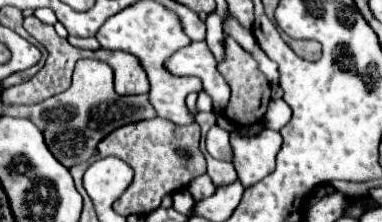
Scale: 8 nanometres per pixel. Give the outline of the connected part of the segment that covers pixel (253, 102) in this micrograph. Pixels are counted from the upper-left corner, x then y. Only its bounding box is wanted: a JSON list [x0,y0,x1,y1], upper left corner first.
[221,50,271,126]

